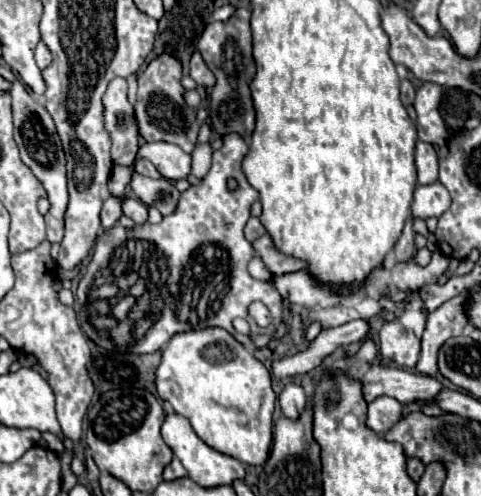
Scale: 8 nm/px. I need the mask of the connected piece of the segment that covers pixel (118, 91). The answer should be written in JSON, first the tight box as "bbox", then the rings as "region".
{"bbox":[103,78,139,166],"region":[[[113,78],[103,96],[103,120],[111,138],[111,160],[119,166],[133,166],[139,150],[139,126],[135,108],[127,100],[127,80]]]}

